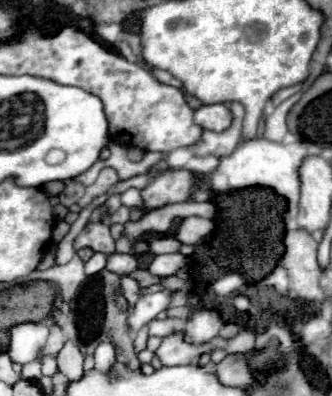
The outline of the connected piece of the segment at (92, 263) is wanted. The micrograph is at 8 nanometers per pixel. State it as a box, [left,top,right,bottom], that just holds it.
[86,253,106,275]

